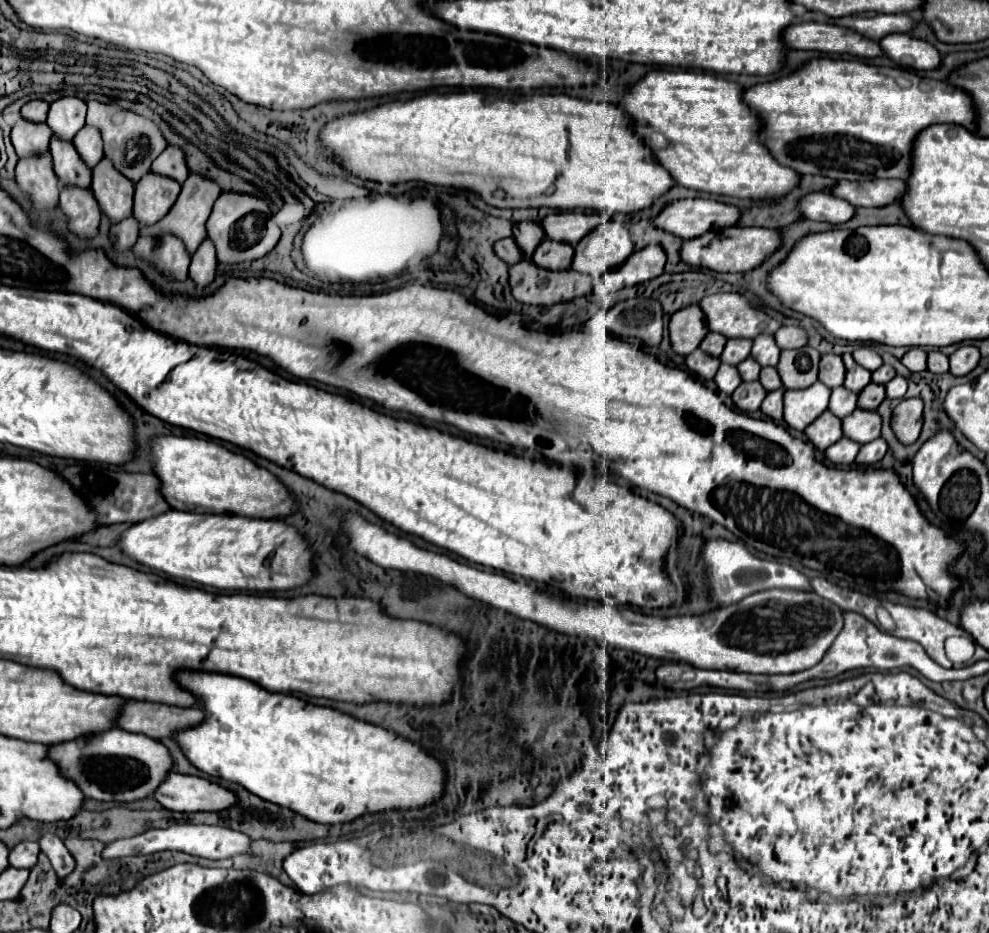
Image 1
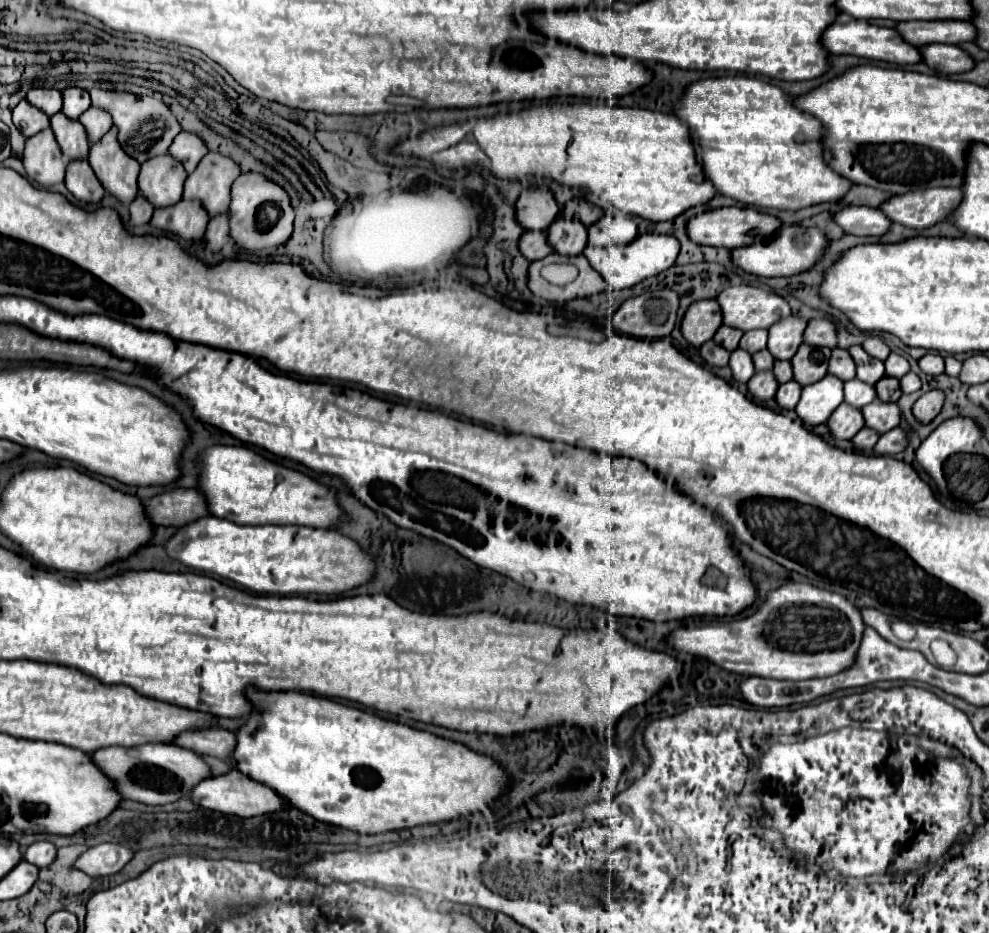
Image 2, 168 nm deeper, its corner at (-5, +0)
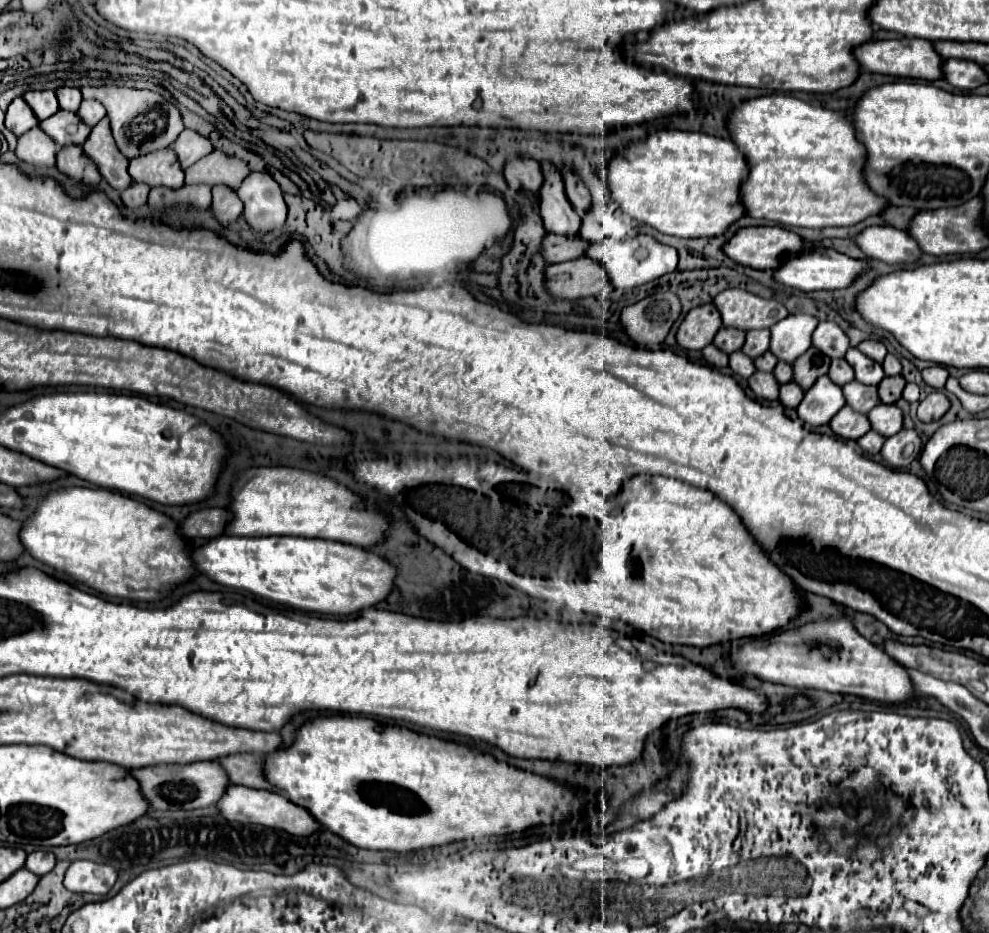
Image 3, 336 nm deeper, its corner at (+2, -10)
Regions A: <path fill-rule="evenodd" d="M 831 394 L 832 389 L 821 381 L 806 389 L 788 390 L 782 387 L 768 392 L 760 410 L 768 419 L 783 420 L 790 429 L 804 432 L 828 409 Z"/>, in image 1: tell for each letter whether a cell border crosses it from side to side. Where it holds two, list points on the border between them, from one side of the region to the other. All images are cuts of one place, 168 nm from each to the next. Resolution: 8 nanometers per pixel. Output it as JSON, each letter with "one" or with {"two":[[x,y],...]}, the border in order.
{"A":{"two":[[786,389],[783,392],[783,419]]}}

